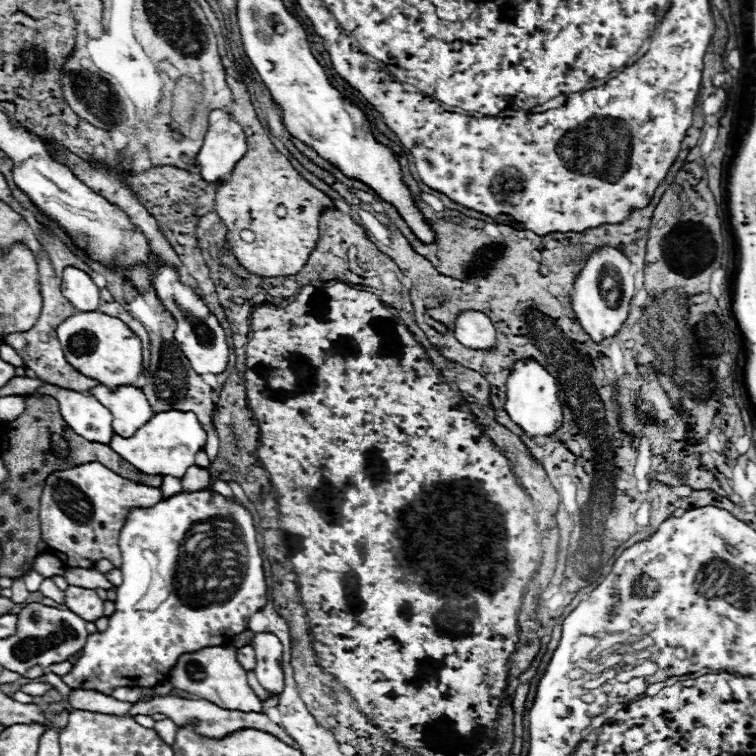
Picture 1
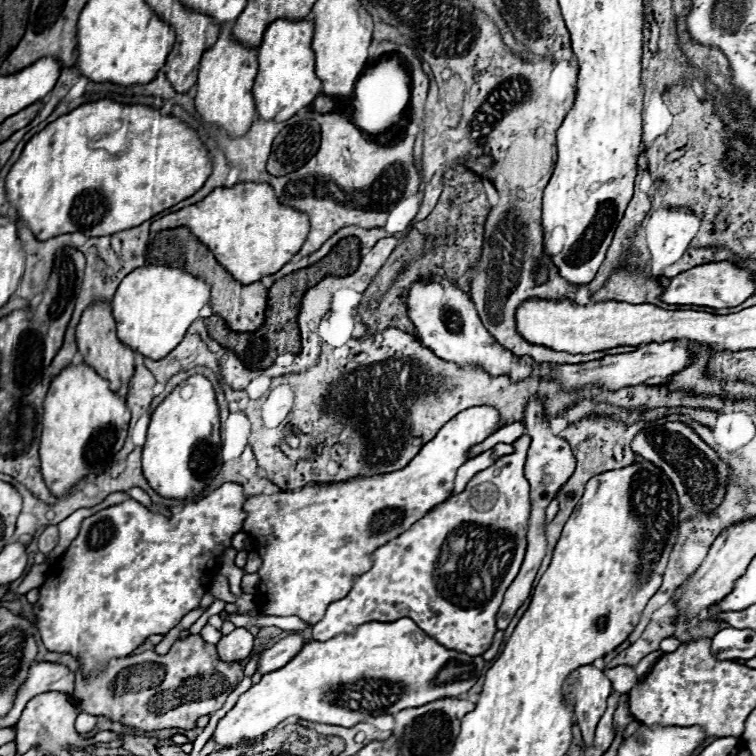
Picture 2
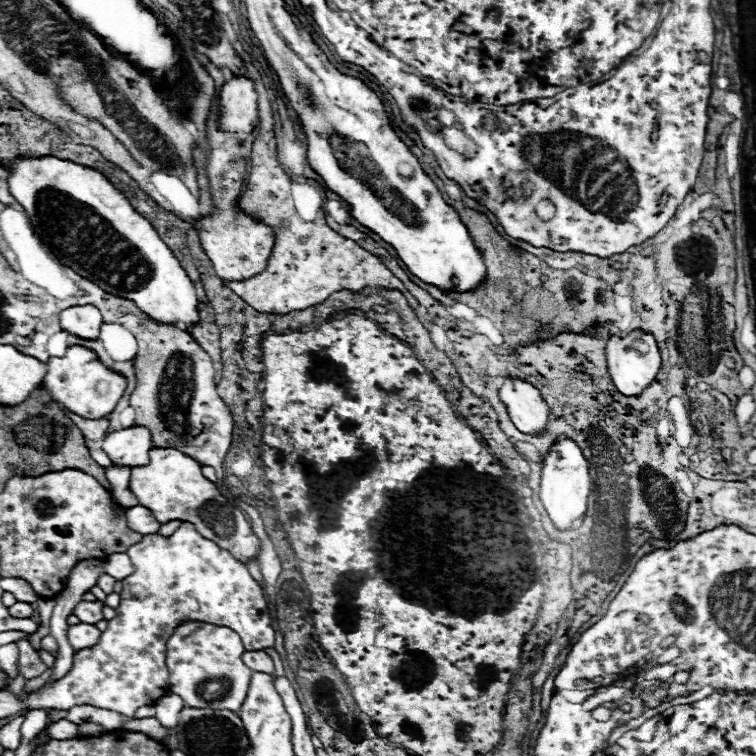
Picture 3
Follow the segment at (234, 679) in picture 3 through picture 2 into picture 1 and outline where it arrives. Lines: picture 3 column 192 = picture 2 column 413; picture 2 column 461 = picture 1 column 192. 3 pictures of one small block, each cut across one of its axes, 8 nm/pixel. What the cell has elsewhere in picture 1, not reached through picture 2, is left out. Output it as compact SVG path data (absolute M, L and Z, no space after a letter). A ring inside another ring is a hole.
M224 644L224 646L214 646L214 648L204 648L198 652L184 654L176 666L168 674L168 682L172 682L178 690L184 690L188 694L196 694L204 700L210 700L218 704L220 708L228 710L240 710L240 712L262 712L262 702L260 698L252 692L246 680L244 668L236 660L238 652L234 646Z

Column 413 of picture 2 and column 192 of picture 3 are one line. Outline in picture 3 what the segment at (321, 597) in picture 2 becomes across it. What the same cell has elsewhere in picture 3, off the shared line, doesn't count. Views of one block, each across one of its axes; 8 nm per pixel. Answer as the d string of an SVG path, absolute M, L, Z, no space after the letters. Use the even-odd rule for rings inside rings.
M152 448L148 466L132 468L130 490L138 498L138 504L148 508L160 524L170 520L190 522L194 528L198 528L200 536L214 540L236 560L242 560L242 564L258 560L262 542L254 536L246 516L234 504L230 504L226 496L220 494L216 484L202 476L202 466L194 458L178 452L176 448Z

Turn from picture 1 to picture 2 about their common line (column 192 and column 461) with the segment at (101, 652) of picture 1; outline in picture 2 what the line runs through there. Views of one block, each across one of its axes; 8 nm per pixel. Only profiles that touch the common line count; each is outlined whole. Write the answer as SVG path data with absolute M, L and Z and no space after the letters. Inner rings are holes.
M526 434L520 436L512 446L514 446L512 454L498 458L490 468L478 472L468 482L464 492L438 504L400 538L388 542L386 546L380 546L374 552L372 568L366 574L356 576L348 596L332 602L324 618L312 626L312 638L322 642L336 634L354 632L356 626L366 624L366 622L396 622L406 616L406 618L412 618L428 636L436 638L448 650L466 652L468 656L484 654L492 644L494 632L498 630L496 614L502 604L502 596L506 588L512 584L512 580L516 578L524 560L524 552L526 552L526 534L528 534L528 516L530 516L530 484L524 476L524 464L528 456L530 436Z

